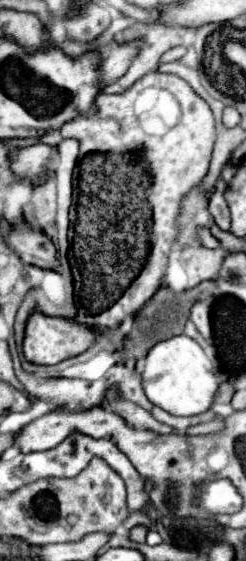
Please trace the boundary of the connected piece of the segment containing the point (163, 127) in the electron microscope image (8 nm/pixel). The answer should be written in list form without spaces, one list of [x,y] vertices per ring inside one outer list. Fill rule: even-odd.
[[[162,72],[146,74],[122,94],[104,94],[104,92],[98,94],[96,106],[98,106],[98,114],[80,116],[62,126],[62,138],[78,140],[80,154],[82,154],[78,162],[78,182],[76,182],[78,204],[76,204],[76,224],[74,224],[74,240],[72,240],[72,254],[70,254],[76,316],[52,318],[38,310],[34,310],[28,316],[22,352],[24,358],[32,364],[46,366],[46,364],[58,364],[62,360],[74,358],[86,352],[96,342],[98,334],[116,328],[124,318],[134,316],[138,310],[144,308],[144,304],[160,288],[164,272],[168,268],[168,256],[178,236],[178,216],[182,210],[182,200],[184,196],[190,194],[194,186],[198,186],[204,180],[210,166],[210,152],[216,140],[212,110],[190,88],[190,84],[180,80],[178,76],[162,74]],[[168,92],[176,96],[182,114],[170,114],[170,106],[172,110],[176,108]]]

